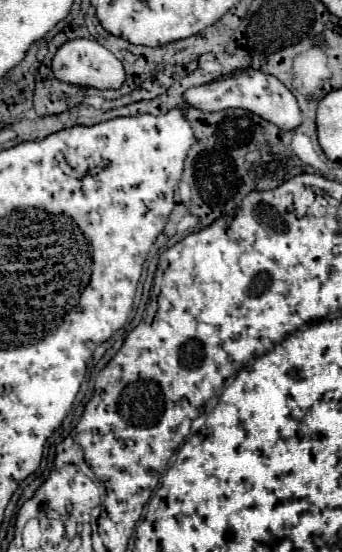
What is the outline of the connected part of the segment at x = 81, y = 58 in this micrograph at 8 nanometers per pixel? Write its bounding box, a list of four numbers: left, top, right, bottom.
[53,38,125,90]

